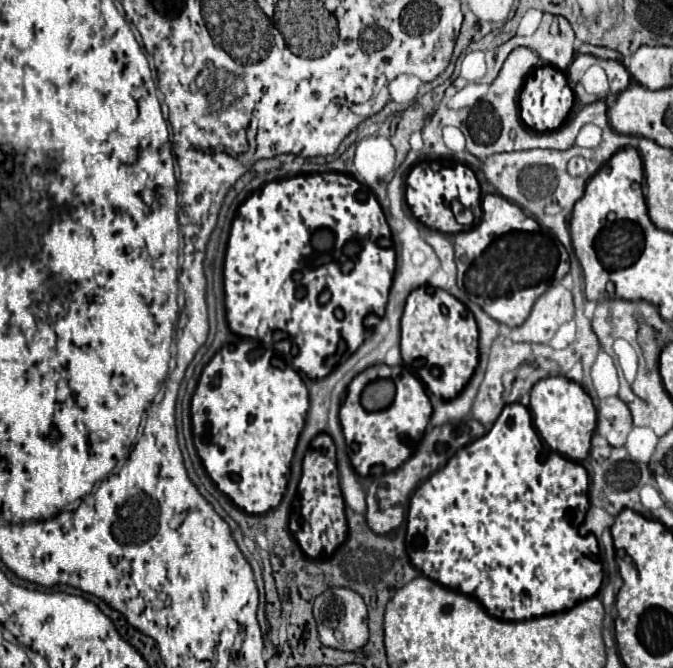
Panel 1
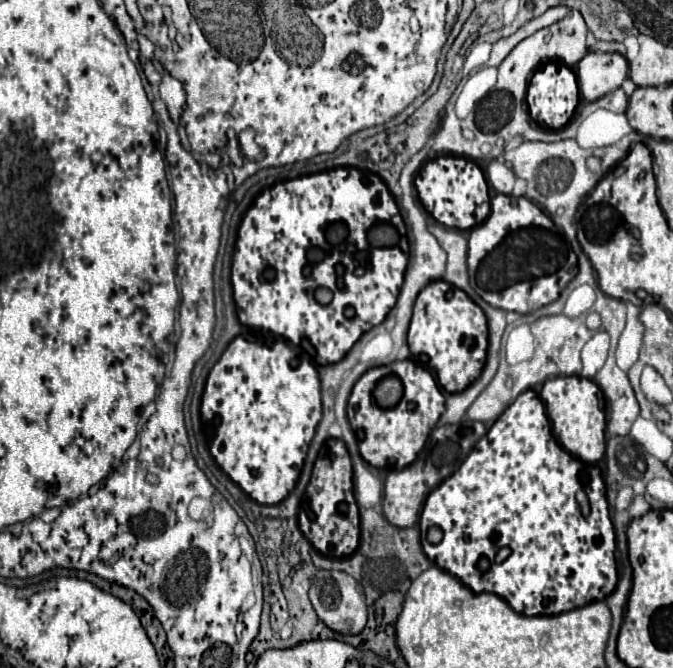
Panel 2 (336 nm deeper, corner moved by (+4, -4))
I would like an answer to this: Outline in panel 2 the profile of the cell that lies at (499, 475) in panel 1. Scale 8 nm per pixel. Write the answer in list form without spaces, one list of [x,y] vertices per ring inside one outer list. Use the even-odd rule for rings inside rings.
[[[524,391],[496,421],[494,425],[488,429],[488,433],[478,441],[478,447],[474,447],[474,451],[468,455],[466,463],[462,463],[462,467],[458,467],[458,471],[454,471],[454,475],[450,475],[450,479],[446,479],[446,483],[440,483],[438,489],[434,489],[426,503],[424,503],[424,509],[422,509],[422,515],[420,515],[420,537],[422,537],[422,549],[426,553],[426,557],[438,565],[442,571],[458,577],[468,589],[472,589],[474,593],[494,593],[498,597],[502,597],[516,613],[522,613],[522,615],[558,615],[558,613],[564,613],[564,611],[570,611],[570,609],[576,609],[576,607],[582,607],[590,601],[602,601],[604,597],[610,595],[610,591],[614,591],[616,587],[616,581],[618,581],[618,569],[616,569],[616,559],[614,559],[614,549],[616,549],[616,541],[614,541],[614,525],[610,521],[610,515],[608,515],[608,501],[606,501],[606,489],[604,489],[604,481],[602,481],[602,473],[596,465],[588,465],[588,463],[582,463],[580,459],[574,459],[564,447],[560,447],[560,443],[554,439],[552,435],[552,429],[550,429],[550,421],[546,417],[546,411],[544,411],[544,405],[542,401],[538,399],[538,395],[534,391]],[[578,491],[584,491],[586,497],[588,497],[588,503],[592,507],[590,515],[584,517],[582,511],[580,511],[580,505],[576,501],[576,493]],[[430,527],[440,527],[444,537],[440,543],[432,545],[428,543],[426,539],[426,533]],[[500,547],[510,547],[510,557],[504,561],[504,563],[496,563],[494,561],[494,555]],[[486,557],[490,561],[490,567],[488,571],[482,571],[478,567],[478,561]]]

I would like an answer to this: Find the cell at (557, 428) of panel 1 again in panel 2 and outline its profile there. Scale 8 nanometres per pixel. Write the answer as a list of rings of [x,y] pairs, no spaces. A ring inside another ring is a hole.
[[[570,375],[570,377],[552,377],[542,385],[540,399],[546,407],[546,415],[552,423],[552,431],[560,445],[574,457],[584,463],[596,463],[604,455],[606,437],[606,413],[604,413],[604,395],[600,387],[584,377]]]

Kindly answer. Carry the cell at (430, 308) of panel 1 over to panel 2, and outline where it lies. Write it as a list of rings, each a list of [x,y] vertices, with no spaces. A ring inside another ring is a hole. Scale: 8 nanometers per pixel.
[[[432,281],[420,291],[420,295],[416,299],[414,317],[412,317],[410,331],[408,331],[408,345],[410,345],[412,355],[426,355],[428,357],[432,371],[436,373],[440,385],[448,393],[464,391],[480,375],[484,361],[486,361],[486,347],[488,347],[486,317],[484,317],[482,309],[472,299],[468,299],[468,295],[464,291],[454,289],[446,281]]]

